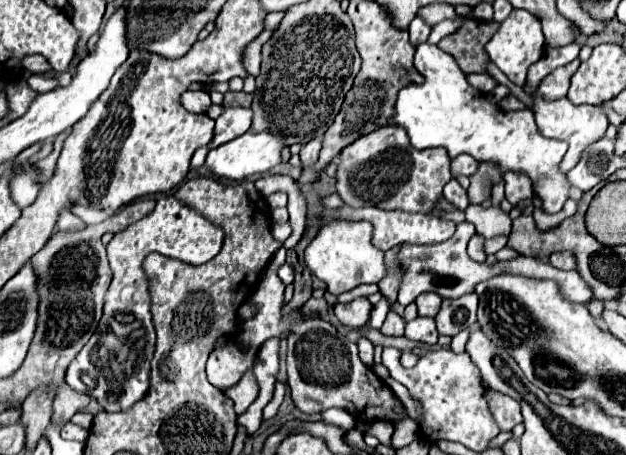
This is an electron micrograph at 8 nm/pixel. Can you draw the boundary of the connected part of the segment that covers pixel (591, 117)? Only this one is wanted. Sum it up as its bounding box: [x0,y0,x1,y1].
[530,96,610,172]

